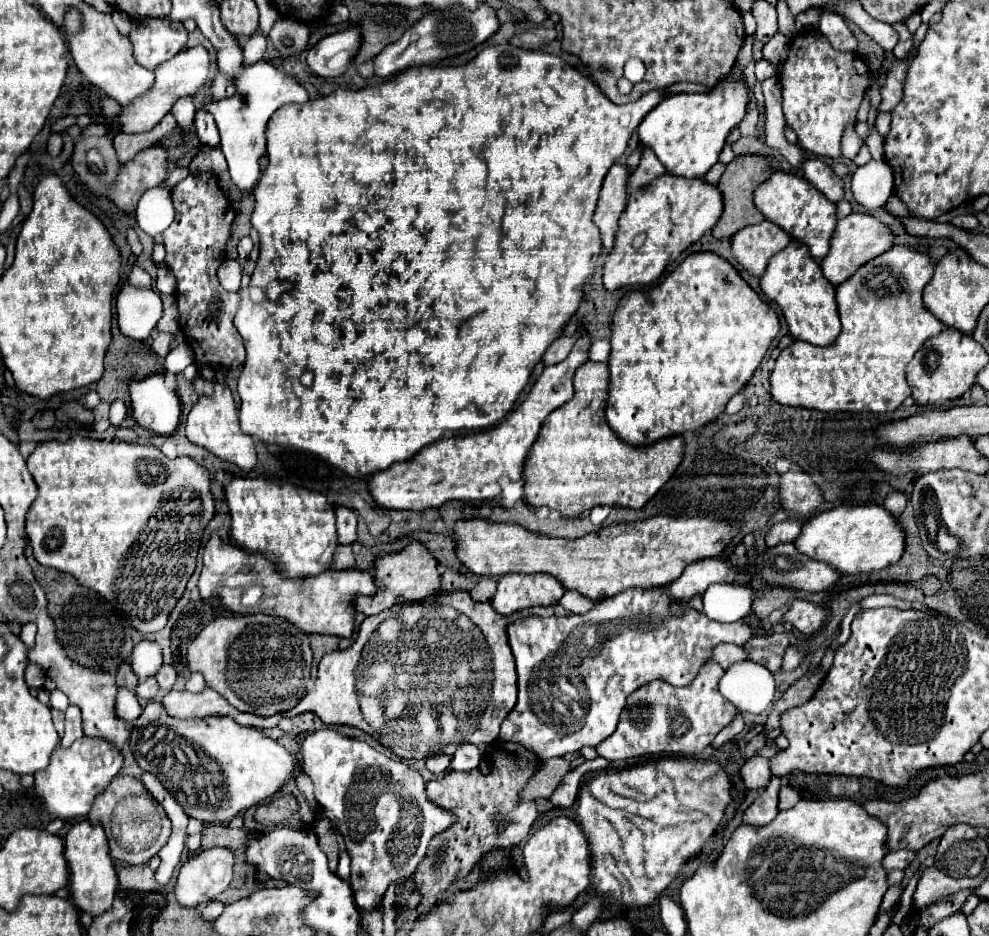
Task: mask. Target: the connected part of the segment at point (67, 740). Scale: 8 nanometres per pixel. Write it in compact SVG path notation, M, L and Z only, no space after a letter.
M69 706L65 710L65 736L61 738L61 746L69 748L81 736L83 736L83 730L81 730L81 711L77 706Z

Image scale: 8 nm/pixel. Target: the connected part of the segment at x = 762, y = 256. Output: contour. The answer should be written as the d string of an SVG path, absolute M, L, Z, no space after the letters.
M763 220L755 226L741 228L731 238L731 252L735 260L753 276L761 276L769 258L781 252L791 242L789 234L775 226L773 222Z

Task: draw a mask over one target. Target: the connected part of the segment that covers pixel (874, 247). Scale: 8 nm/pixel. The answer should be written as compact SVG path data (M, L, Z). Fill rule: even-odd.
M849 214L849 216L837 220L835 232L831 236L831 242L829 242L829 252L821 260L823 276L833 286L837 286L837 284L845 282L859 266L863 266L871 258L883 254L891 246L893 246L893 236L885 224L881 224L877 218L873 218L869 214Z

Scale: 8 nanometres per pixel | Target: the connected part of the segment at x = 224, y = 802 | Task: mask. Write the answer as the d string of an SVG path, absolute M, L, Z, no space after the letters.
M149 702L143 714L131 724L129 750L133 752L137 764L153 774L169 794L181 804L189 818L197 818L203 824L227 824L231 818L243 814L247 808L257 806L273 798L297 772L299 760L289 754L277 740L265 736L257 728L237 726L233 718L205 718L205 720L179 720L167 714L163 704Z

